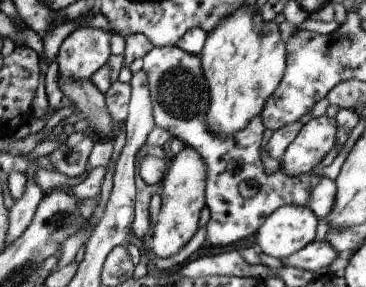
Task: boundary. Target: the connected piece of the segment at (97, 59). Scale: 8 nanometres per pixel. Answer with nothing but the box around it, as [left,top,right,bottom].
[57,27,112,82]

